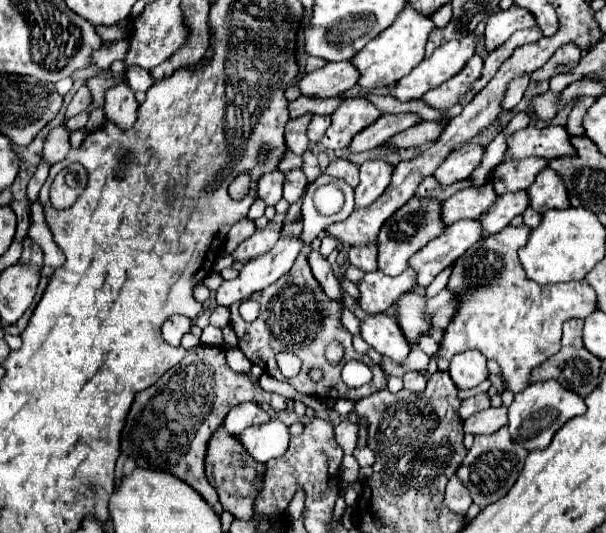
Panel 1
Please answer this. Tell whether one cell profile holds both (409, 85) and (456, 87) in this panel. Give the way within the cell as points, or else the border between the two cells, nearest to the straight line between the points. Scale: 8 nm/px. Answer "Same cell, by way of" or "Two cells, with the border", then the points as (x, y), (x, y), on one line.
Two cells, with the border (420, 99), (430, 90), (439, 88), (443, 83), (447, 83), (448, 80), (459, 75), (467, 67), (467, 63), (477, 54)

